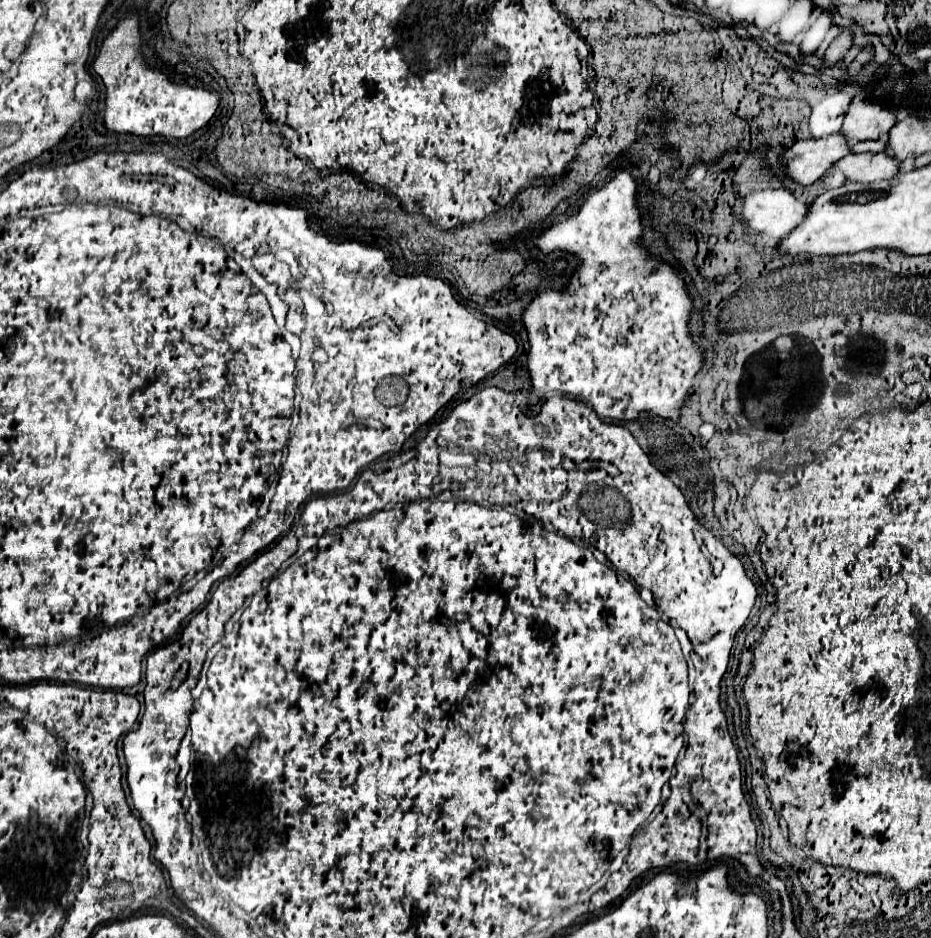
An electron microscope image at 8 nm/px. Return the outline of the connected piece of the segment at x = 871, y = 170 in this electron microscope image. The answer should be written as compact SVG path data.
M865 152L865 154L847 154L839 162L833 164L831 170L839 170L845 174L849 182L859 182L859 184L873 184L873 182L883 182L891 180L897 174L897 162L889 158L885 152Z

